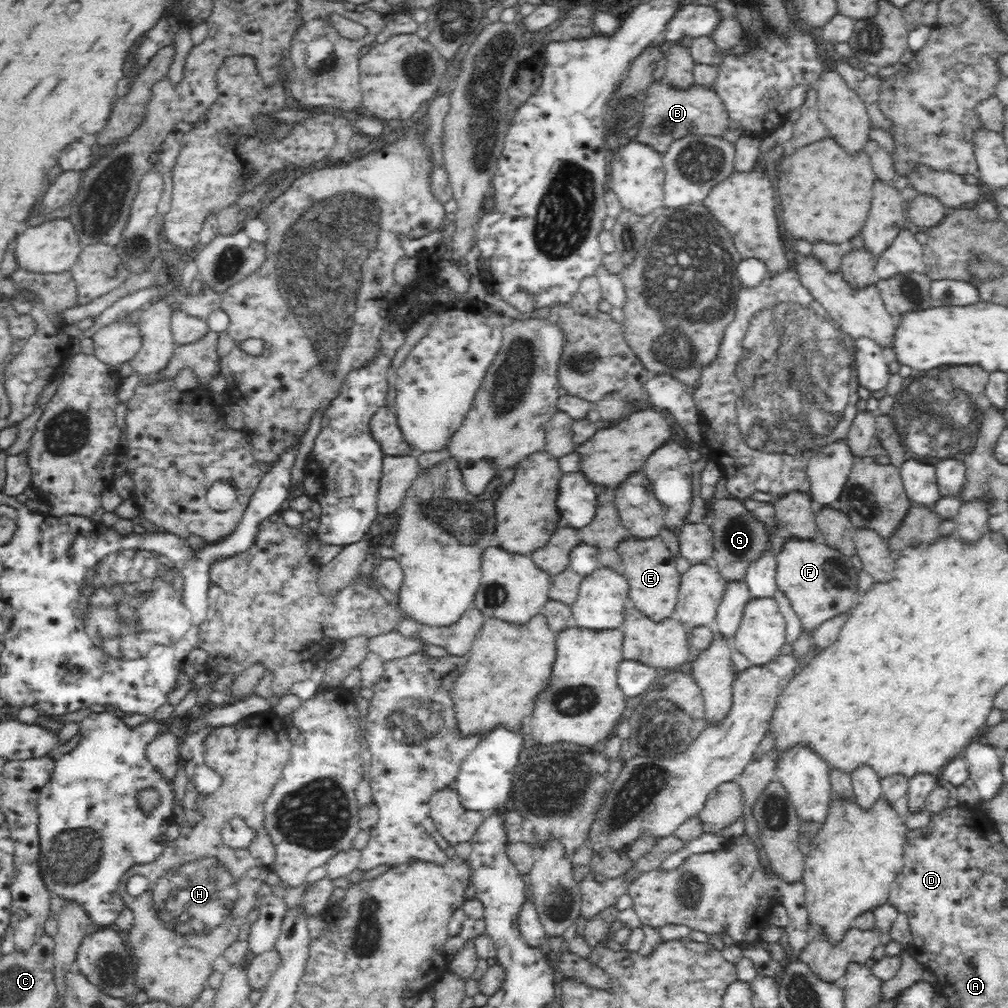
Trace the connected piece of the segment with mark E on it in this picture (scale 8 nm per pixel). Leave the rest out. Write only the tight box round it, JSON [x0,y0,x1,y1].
[618,537,681,623]

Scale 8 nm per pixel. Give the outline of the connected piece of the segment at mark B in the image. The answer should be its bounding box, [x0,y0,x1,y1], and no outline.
[636,81,734,153]

